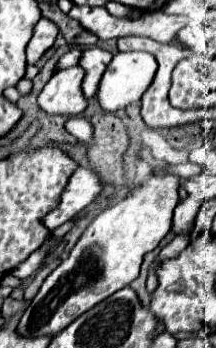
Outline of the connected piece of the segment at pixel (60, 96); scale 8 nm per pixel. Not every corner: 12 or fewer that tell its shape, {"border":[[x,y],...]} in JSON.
{"border":[[79,65],[57,71],[39,93],[49,115],[87,107]]}

